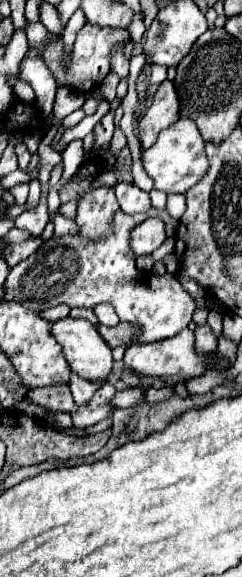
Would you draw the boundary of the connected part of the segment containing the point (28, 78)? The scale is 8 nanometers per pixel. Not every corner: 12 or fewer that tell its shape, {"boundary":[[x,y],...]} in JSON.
{"boundary":[[28,51],[22,79],[36,93],[44,117],[52,113],[58,89],[38,53]]}

